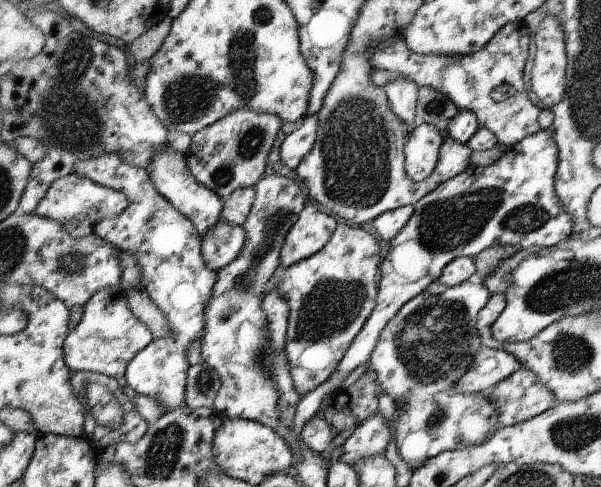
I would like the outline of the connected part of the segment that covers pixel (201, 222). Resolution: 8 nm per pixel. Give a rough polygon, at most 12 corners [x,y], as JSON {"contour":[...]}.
{"contour":[[173,145],[148,171],[157,190],[194,221],[201,236],[221,220],[225,200]]}

